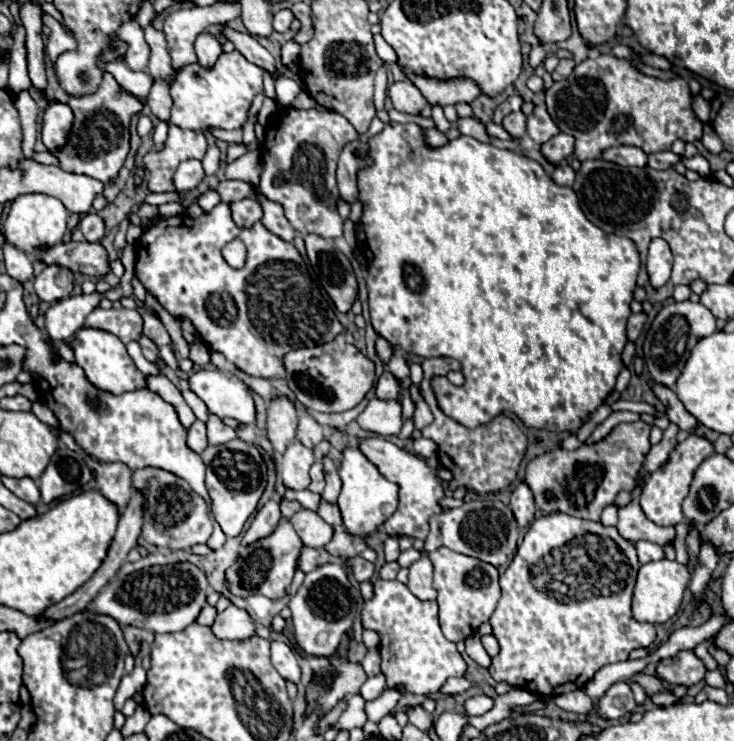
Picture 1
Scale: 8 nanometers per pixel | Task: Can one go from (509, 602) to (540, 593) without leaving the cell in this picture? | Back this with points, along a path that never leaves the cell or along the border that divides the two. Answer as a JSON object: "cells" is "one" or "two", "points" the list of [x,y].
{"cells":"one","points":[[525,594]]}

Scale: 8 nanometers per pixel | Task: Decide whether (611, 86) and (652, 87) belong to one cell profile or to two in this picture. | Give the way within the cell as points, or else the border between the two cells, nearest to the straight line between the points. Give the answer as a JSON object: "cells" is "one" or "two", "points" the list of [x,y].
{"cells":"one","points":[[629,91]]}

